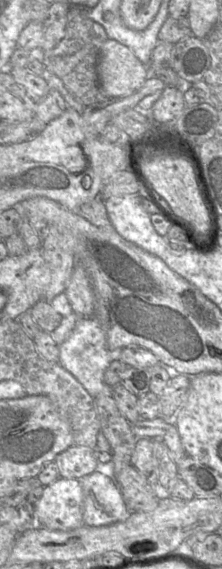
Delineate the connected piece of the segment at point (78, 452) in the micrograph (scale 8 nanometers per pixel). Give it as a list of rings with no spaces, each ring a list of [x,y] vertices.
[[[72,445],[58,454],[54,462],[57,465],[61,478],[81,479],[95,472],[99,461],[93,449]]]

